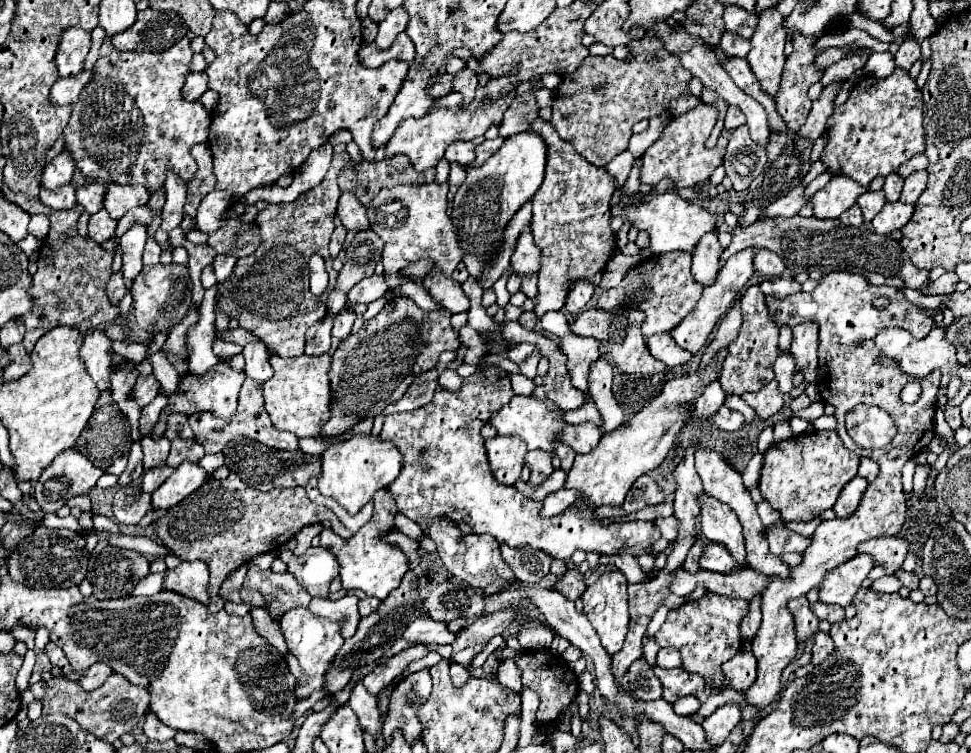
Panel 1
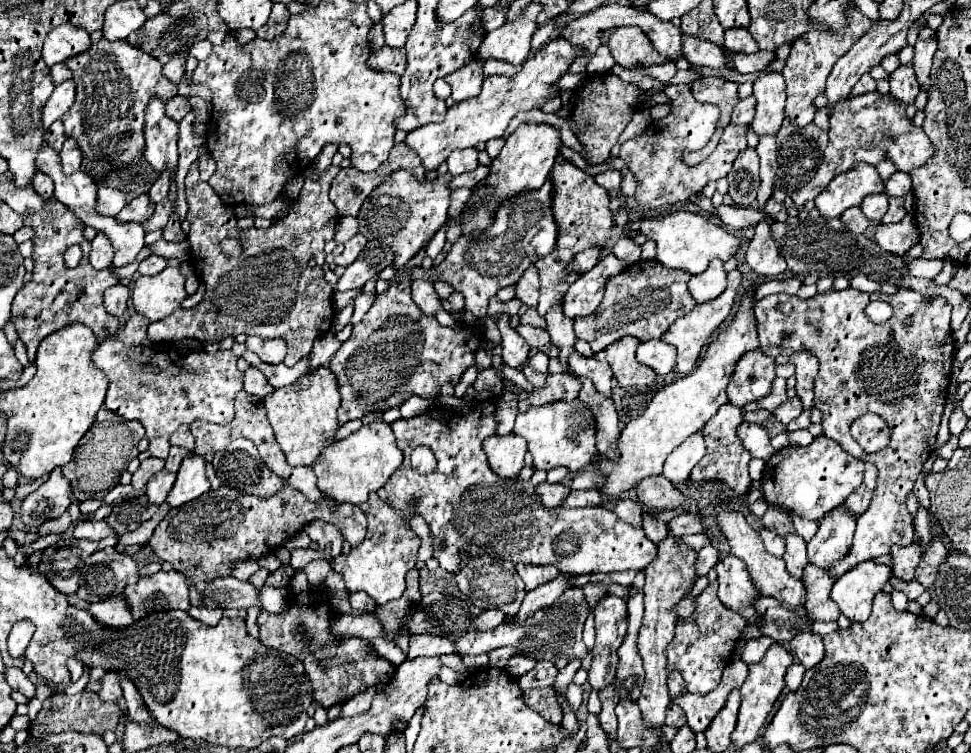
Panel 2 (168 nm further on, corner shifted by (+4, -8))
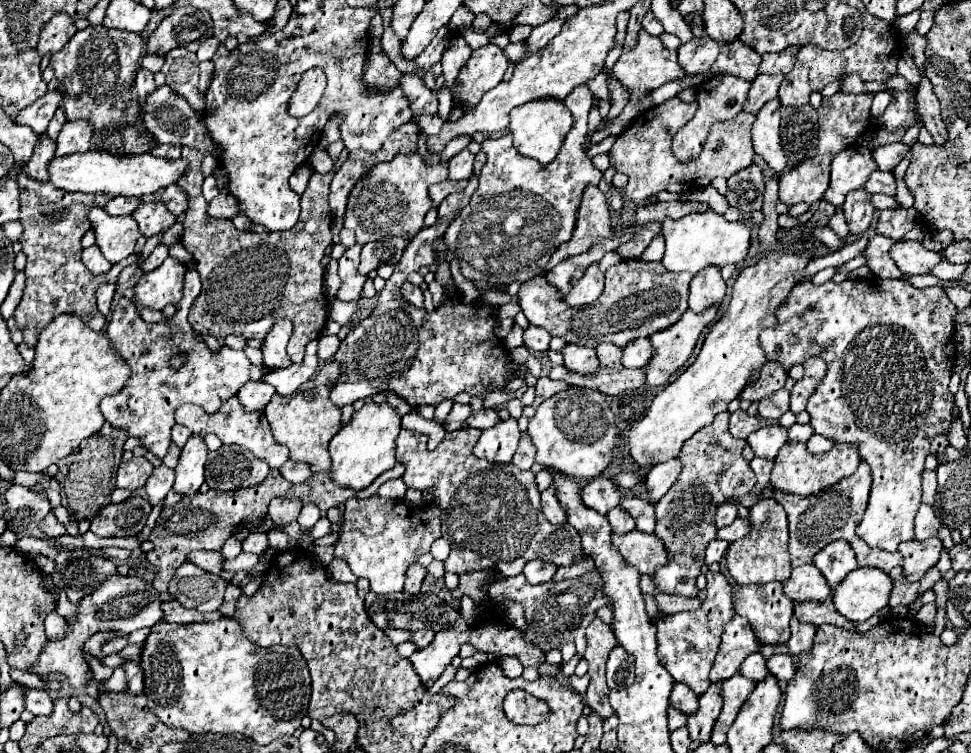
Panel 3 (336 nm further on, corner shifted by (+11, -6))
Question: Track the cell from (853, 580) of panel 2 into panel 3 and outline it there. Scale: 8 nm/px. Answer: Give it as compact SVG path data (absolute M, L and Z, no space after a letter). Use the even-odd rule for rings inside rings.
M862 567L852 571L848 579L844 579L842 587L836 587L834 605L848 621L862 623L888 605L890 593L892 579L888 573Z

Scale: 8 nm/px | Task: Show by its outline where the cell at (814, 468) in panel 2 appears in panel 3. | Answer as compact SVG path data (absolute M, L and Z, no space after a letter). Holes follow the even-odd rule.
M790 441L778 451L778 457L774 461L776 461L774 471L770 475L770 483L774 489L788 491L794 495L810 495L810 493L818 493L818 491L838 483L846 475L852 475L860 463L860 457L858 457L858 451L854 445L840 445L838 443L828 453L810 453L806 449L806 443Z

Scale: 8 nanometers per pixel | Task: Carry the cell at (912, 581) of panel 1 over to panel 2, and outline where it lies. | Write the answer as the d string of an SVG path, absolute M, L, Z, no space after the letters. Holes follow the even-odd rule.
M891 577L889 583L893 585L893 589L903 591L909 599L917 599L925 591L925 587L921 583L917 583L917 581L899 581L897 577Z

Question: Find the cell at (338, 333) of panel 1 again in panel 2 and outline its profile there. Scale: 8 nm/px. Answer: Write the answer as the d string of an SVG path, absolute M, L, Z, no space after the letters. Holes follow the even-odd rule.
M333 333L321 335L321 337L313 343L313 349L311 349L311 369L309 369L309 371L315 371L319 365L325 365L325 363L335 355L335 351L337 351L341 345L343 345L343 343L341 343Z

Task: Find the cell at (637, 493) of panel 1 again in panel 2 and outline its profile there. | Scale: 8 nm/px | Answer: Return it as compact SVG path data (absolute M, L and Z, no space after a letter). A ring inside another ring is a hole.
M619 499L615 505L615 515L633 527L641 527L643 507L641 507L641 503L637 503L633 499Z

